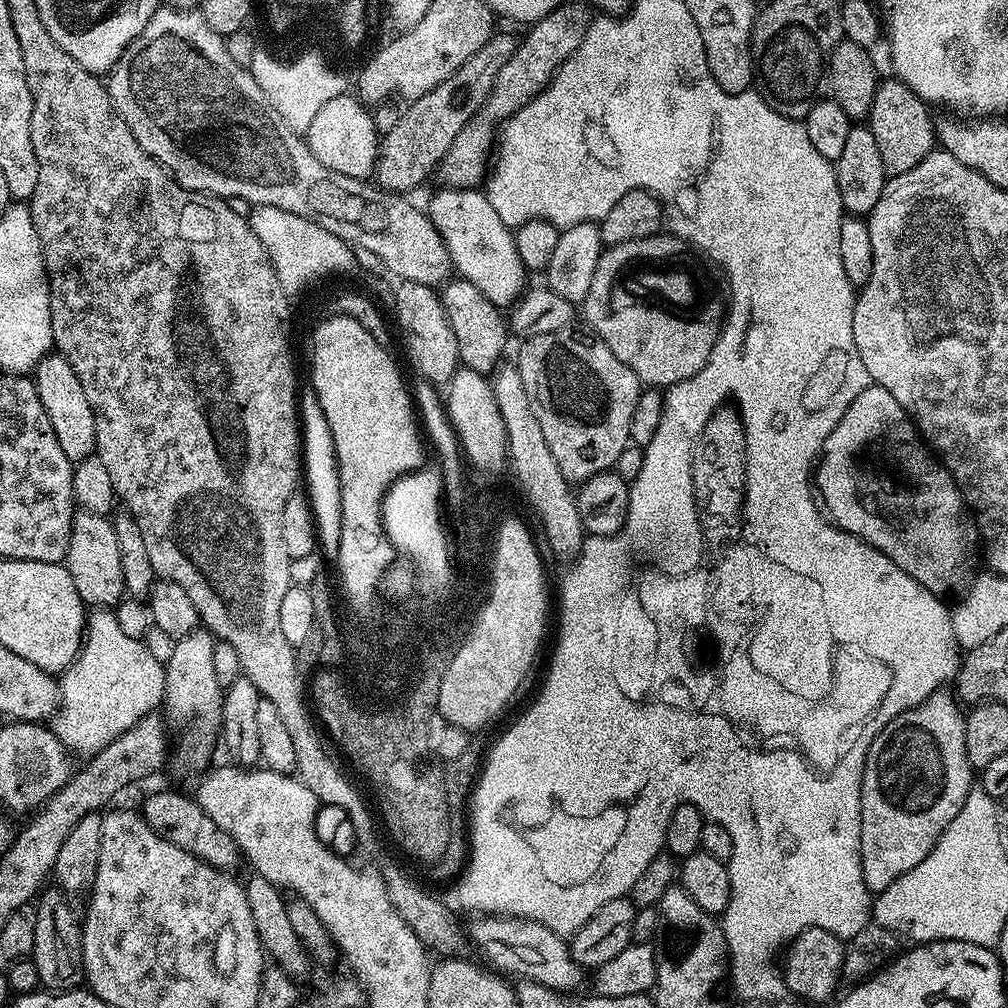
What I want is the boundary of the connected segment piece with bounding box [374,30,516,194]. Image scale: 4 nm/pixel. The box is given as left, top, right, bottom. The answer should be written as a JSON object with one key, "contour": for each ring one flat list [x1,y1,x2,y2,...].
{"contour":[[500,30,493,31,492,37,486,42,486,46,482,46,482,50,477,50,475,54,470,54,470,58,466,58,466,62,462,62,462,66,458,66,458,70,454,70,454,74,450,74,450,78,446,78,446,82,442,82,438,86,434,86,434,90,422,94,422,98,411,101,401,111,394,128,389,133,384,134,379,141,374,169,375,183,386,192,408,194,411,188,418,187,431,172,433,175,434,169,450,150,454,138,458,138,460,131,487,104,488,97,492,94,492,82,496,78,496,73,502,70,502,66,513,63,515,56,512,55,515,52,516,40,510,33,500,32]]}

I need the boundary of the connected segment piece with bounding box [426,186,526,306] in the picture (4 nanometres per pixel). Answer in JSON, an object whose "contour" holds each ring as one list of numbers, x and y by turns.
{"contour":[[441,187,441,192,426,205,428,219,444,240,452,259,452,267,463,279,474,282,490,302,497,306,511,306,525,291,526,269,518,258,516,237,498,218,487,195,476,188]]}

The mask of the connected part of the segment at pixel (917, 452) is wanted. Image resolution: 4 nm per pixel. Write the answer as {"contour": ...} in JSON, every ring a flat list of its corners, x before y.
{"contour":[[869,386,846,406,846,414,830,430,815,465,814,495,818,510,828,523,886,554,894,566,906,570,910,578,926,586,935,596,944,598,947,592,959,593,973,579,976,556,978,560,978,533,973,513,964,503,964,495,952,475,930,451,890,390]]}

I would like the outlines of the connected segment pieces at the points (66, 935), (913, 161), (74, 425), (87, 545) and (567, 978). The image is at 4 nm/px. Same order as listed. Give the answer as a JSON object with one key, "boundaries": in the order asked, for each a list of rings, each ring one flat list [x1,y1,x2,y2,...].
{"boundaries":[[[48,886,35,901,34,950,31,959,38,966,41,985,50,992,70,992,85,983,84,959,82,958,81,921,72,913,73,905,55,886]],[[881,79,876,86,874,102,866,117,866,126,874,134,878,142,878,154,882,154,885,173,895,174,914,170,918,162,922,162,937,147,936,126,931,116,929,105,910,86,901,80]],[[49,354,36,363,34,379,38,398,42,406,46,406,46,414,50,418,50,426,54,426,54,438,58,438,62,454,66,454,66,458,73,462,93,455,96,451,94,410,90,410,90,402,86,402,86,390,82,390,82,382,78,374,74,374,74,366,70,366,64,356]],[[80,510,72,517,72,533,66,557,66,567,70,578,74,578,74,590,78,590,78,598,92,610,108,610,120,603,125,595,122,578,122,562,118,555,118,538,114,535,114,526,108,516,99,516]],[[481,915,472,924,470,940,476,943,476,948,489,960,491,967,497,973,516,976,520,980,533,980,555,992,571,993,586,980,585,969,574,962,571,947,565,937,559,936,554,930,542,926,533,920,524,920,521,916]]]}

